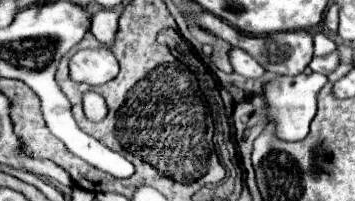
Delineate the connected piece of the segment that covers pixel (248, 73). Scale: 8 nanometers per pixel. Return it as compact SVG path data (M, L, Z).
M240 48L230 50L230 64L236 74L246 76L246 78L260 78L264 74L264 68L248 52Z

